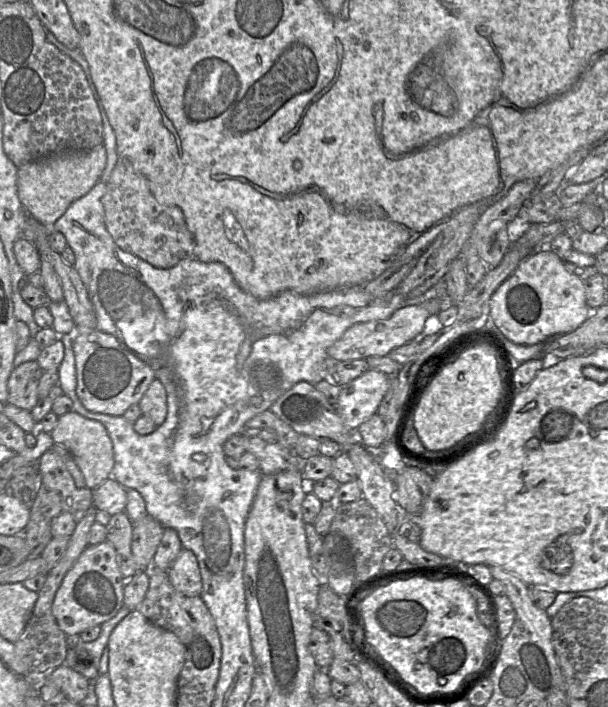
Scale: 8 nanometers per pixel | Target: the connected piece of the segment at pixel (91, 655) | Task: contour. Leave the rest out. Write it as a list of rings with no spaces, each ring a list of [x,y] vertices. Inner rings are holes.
[[[122,606],[119,612],[104,622],[100,628],[99,637],[92,642],[80,641],[75,647],[67,649],[63,665],[79,672],[88,680],[95,680],[103,650],[108,644],[109,637],[116,625],[127,616],[131,610]]]

